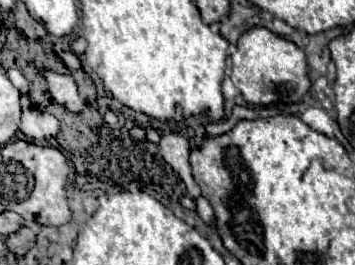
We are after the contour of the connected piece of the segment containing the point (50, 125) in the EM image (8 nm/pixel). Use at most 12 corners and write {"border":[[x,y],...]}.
{"border":[[24,109],[20,131],[42,141],[56,137],[58,119],[38,109]]}

